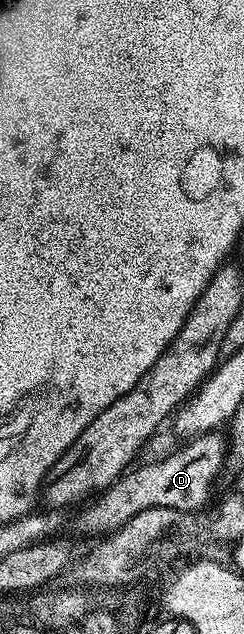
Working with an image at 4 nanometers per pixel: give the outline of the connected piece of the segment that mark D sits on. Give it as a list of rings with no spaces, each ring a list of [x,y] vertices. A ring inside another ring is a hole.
[[[214,430],[194,436],[182,444],[185,445],[178,452],[173,452],[162,460],[130,467],[111,487],[80,509],[82,512],[73,520],[74,530],[81,536],[104,538],[122,528],[143,510],[173,508],[176,512],[188,514],[201,507],[209,496],[213,478],[221,471],[226,458],[223,436],[220,431]]]

